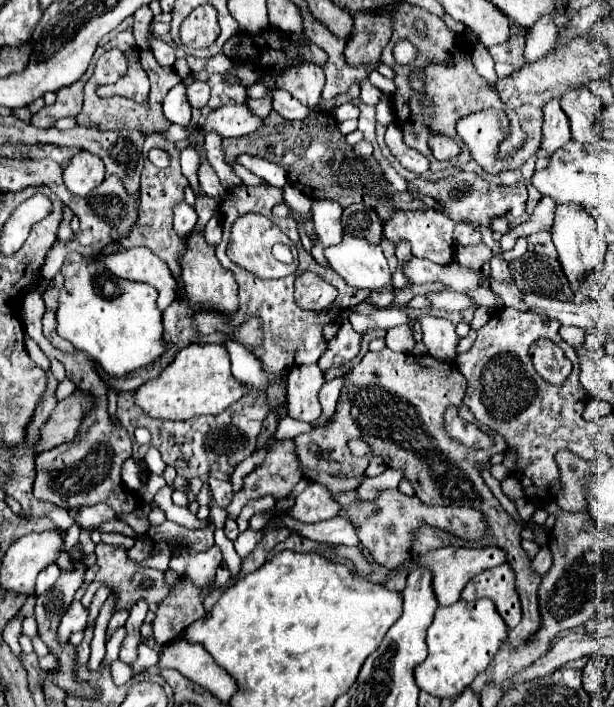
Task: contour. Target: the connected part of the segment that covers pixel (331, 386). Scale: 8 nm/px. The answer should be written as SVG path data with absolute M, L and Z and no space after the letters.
M338 376L334 378L332 382L326 382L320 392L318 392L318 400L320 400L320 408L322 408L322 414L318 420L312 422L312 426L320 426L322 422L326 422L330 416L332 416L332 410L336 406L336 398L340 396L340 382L344 382L344 376Z

